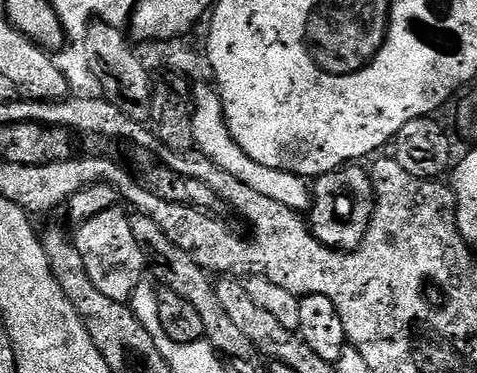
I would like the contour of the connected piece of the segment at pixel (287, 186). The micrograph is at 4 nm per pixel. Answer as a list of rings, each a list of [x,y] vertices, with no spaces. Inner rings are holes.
[[[194,85],[193,98],[191,97],[191,109],[193,119],[191,125],[194,129],[194,147],[200,157],[205,158],[211,164],[223,168],[227,176],[235,176],[239,184],[247,184],[247,188],[259,192],[259,196],[267,196],[267,200],[276,200],[283,204],[283,208],[291,208],[298,212],[308,211],[313,205],[313,191],[310,183],[297,174],[292,174],[286,170],[276,170],[266,168],[265,165],[251,160],[239,144],[235,144],[235,136],[225,123],[225,113],[223,112],[222,97],[212,85]]]

